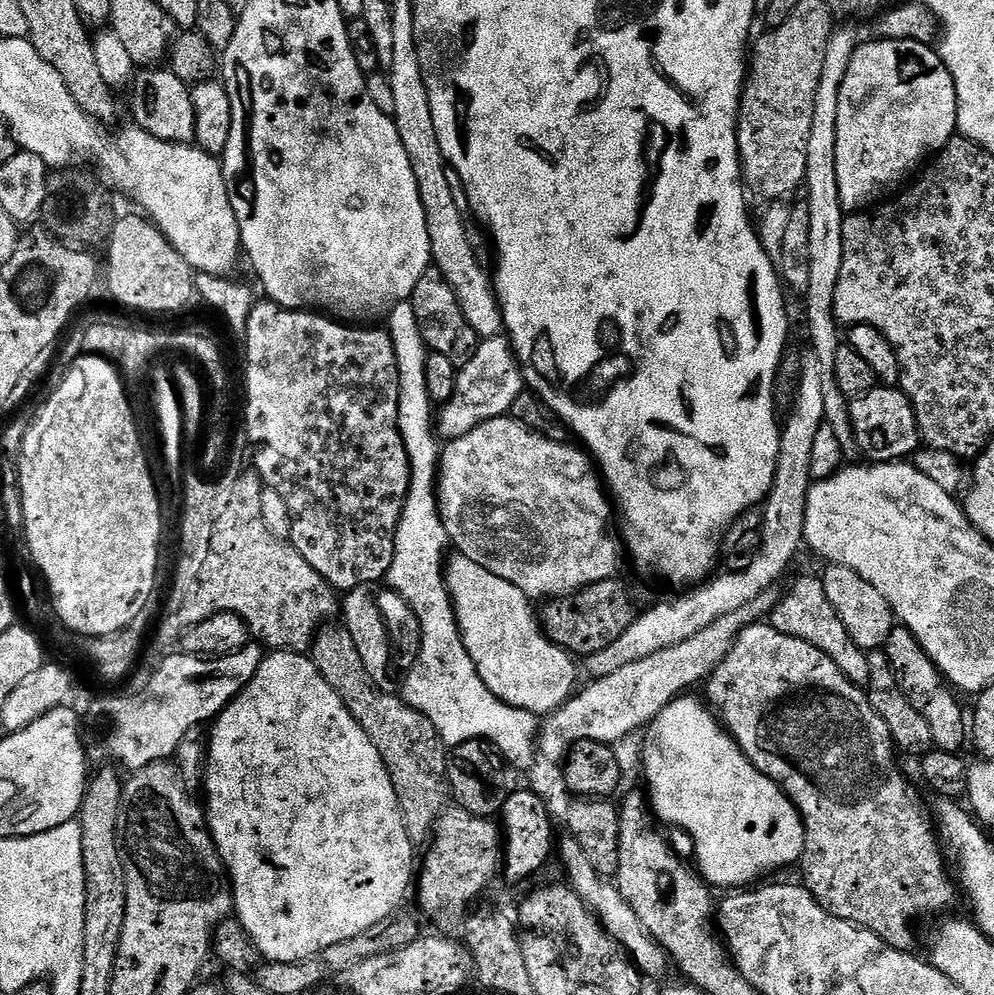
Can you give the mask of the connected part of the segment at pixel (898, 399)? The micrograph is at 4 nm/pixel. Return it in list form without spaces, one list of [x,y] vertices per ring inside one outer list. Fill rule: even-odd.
[[[877,386],[868,391],[864,396],[855,397],[850,404],[852,422],[856,429],[856,446],[859,455],[865,456],[865,461],[878,464],[904,462],[915,457],[921,451],[922,441],[918,430],[918,418],[914,414],[914,406],[905,392],[896,386]]]

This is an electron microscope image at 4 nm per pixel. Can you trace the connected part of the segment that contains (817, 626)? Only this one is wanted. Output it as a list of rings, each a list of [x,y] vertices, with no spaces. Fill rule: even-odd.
[[[819,575],[800,576],[788,588],[785,596],[781,595],[770,613],[770,623],[782,634],[790,634],[794,638],[802,638],[802,642],[810,642],[810,646],[818,646],[850,682],[860,688],[867,689],[870,682],[870,662],[868,653],[854,646],[854,638],[846,634],[846,626],[842,626],[842,618],[838,618],[838,610],[830,606],[830,598],[826,598],[826,586]]]

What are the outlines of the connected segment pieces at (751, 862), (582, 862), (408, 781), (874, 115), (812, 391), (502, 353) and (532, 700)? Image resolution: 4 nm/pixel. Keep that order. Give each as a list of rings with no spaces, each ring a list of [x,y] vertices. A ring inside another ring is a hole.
[[[672,703],[668,704],[648,724],[644,734],[646,799],[661,825],[673,824],[692,836],[696,847],[694,864],[705,884],[716,890],[744,890],[763,881],[767,872],[799,865],[804,852],[804,820],[799,810],[784,789],[766,778],[742,754],[736,740],[707,703],[700,708],[700,724],[672,724]]]
[[[565,835],[565,840],[558,844],[558,860],[564,863],[564,872],[567,883],[576,891],[576,898],[581,900],[589,910],[598,917],[599,927],[603,928],[609,937],[612,936],[628,951],[627,959],[640,969],[645,977],[660,976],[667,968],[670,968],[668,953],[665,952],[661,944],[653,940],[647,930],[638,922],[638,914],[630,910],[630,906],[622,894],[617,890],[615,883],[609,882],[605,877],[598,875],[594,866],[586,859],[582,846],[571,835]]]
[[[328,622],[317,631],[311,645],[310,658],[316,663],[316,669],[330,682],[330,686],[342,698],[346,710],[366,730],[370,742],[382,754],[382,762],[394,782],[394,794],[398,794],[398,806],[413,842],[427,837],[436,827],[436,820],[450,800],[447,782],[447,764],[449,753],[430,718],[411,708],[399,695],[391,696],[391,691],[377,686],[366,674],[362,658],[354,647],[354,638],[350,638],[343,626]]]
[[[872,38],[869,41],[869,44],[861,43],[853,54],[838,98],[838,195],[841,206],[848,214],[863,212],[887,201],[905,183],[903,180],[912,171],[915,173],[929,157],[941,152],[958,132],[956,83],[939,51],[917,40]]]
[[[811,354],[806,358],[792,410],[781,427],[778,466],[775,468],[774,482],[762,508],[764,514],[760,522],[758,557],[754,558],[754,562],[744,571],[724,572],[720,577],[717,575],[709,582],[685,591],[688,593],[672,602],[658,604],[650,610],[645,609],[622,637],[606,649],[585,657],[584,664],[591,679],[609,676],[627,664],[638,662],[666,649],[667,646],[685,641],[699,630],[710,626],[719,617],[725,617],[726,614],[733,613],[758,599],[762,593],[774,586],[772,584],[779,580],[799,548],[803,547],[806,498],[812,485],[811,449],[814,447],[815,435],[825,423],[825,395],[822,394],[820,364]]]
[[[507,335],[481,340],[474,358],[470,358],[470,362],[466,362],[466,366],[457,371],[454,394],[445,404],[439,405],[438,415],[434,420],[437,437],[444,442],[457,440],[482,422],[509,415],[520,391],[525,391],[525,388],[524,373],[520,370],[516,353],[512,351],[512,342]]]
[[[459,554],[447,557],[444,565],[444,584],[448,587],[448,596],[452,599],[453,610],[456,611],[456,625],[462,642],[475,662],[482,682],[486,682],[488,689],[499,700],[527,712],[551,714],[573,697],[578,688],[577,661],[566,649],[551,644],[541,629],[537,613],[534,608],[532,612],[531,606],[528,605],[531,604],[529,597],[525,596],[522,590],[518,590],[518,586],[506,582],[506,578],[498,578],[498,574],[490,574],[486,566],[478,566],[478,562],[470,562],[470,558]]]

